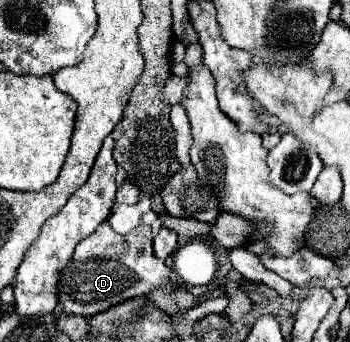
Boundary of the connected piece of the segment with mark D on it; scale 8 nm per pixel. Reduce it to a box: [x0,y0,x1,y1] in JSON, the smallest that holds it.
[57,222,171,318]

